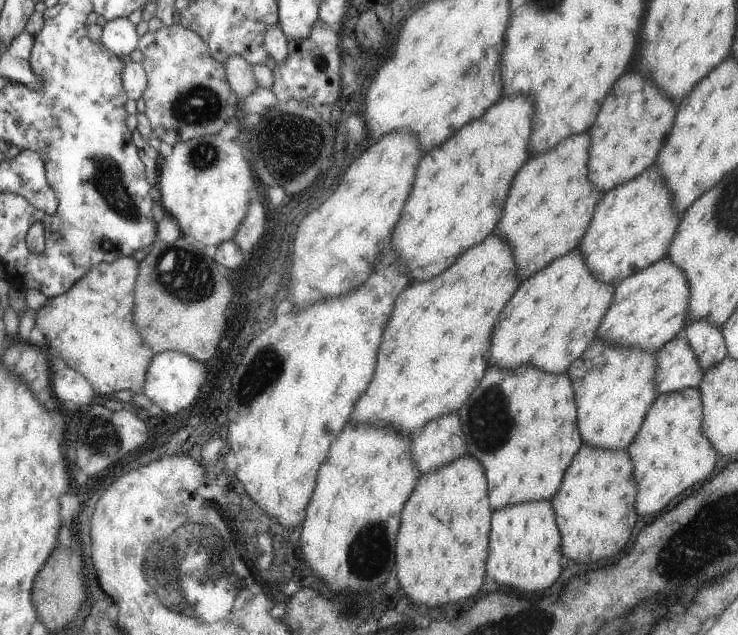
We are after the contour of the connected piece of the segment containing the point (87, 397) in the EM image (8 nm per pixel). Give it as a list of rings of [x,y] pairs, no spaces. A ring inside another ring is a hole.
[[[70,367],[56,371],[53,387],[61,401],[74,402],[76,406],[88,406],[97,393],[83,374]]]

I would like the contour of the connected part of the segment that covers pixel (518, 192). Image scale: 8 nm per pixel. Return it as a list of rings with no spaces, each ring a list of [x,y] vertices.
[[[582,132],[566,138],[560,146],[534,156],[532,162],[520,170],[520,178],[516,178],[516,186],[512,186],[512,198],[508,198],[508,214],[504,214],[498,232],[512,238],[524,278],[543,269],[556,257],[570,253],[587,234],[603,197],[602,192],[588,180],[590,146],[590,134]]]

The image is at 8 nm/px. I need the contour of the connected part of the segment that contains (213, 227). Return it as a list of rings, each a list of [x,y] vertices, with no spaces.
[[[220,134],[202,135],[173,146],[172,154],[164,157],[158,175],[158,201],[167,213],[180,225],[184,236],[206,246],[218,246],[236,238],[236,230],[247,216],[250,204],[250,190],[254,188],[254,178],[250,164],[244,160],[244,148],[238,140],[220,138]]]

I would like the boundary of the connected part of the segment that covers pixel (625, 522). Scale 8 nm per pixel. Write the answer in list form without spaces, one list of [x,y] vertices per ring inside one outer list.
[[[586,446],[576,454],[576,462],[572,462],[572,470],[568,470],[568,478],[564,478],[564,486],[560,486],[560,494],[552,498],[556,502],[556,518],[560,518],[560,530],[564,530],[564,554],[568,554],[574,562],[596,562],[618,554],[632,536],[632,526],[636,522],[637,484],[634,473],[635,466],[628,450],[605,449]]]

